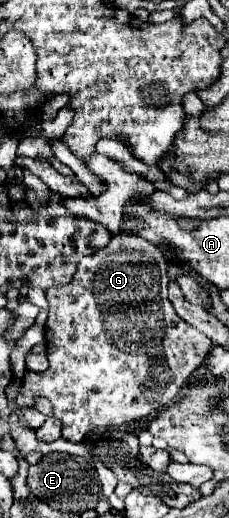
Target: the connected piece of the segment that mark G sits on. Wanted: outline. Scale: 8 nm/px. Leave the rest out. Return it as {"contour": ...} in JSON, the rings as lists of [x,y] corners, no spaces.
{"contour":[[[132,231],[114,235],[104,249],[98,249],[96,253],[84,257],[78,263],[78,269],[76,269],[76,273],[74,273],[74,277],[72,277],[72,281],[68,285],[52,285],[48,289],[48,305],[50,305],[50,313],[48,313],[48,321],[46,321],[46,347],[48,347],[50,367],[44,373],[28,371],[24,375],[24,379],[22,379],[24,383],[22,383],[20,395],[16,399],[16,405],[18,407],[32,405],[32,399],[36,395],[42,395],[42,397],[50,399],[54,417],[58,417],[62,421],[62,437],[68,439],[68,441],[74,441],[74,443],[80,443],[82,437],[86,437],[86,435],[90,435],[90,433],[94,433],[98,429],[116,429],[120,425],[126,425],[126,423],[132,423],[132,421],[140,421],[140,419],[146,419],[146,417],[154,415],[158,411],[158,407],[168,405],[178,395],[178,391],[182,389],[182,385],[186,383],[190,373],[200,365],[200,361],[204,359],[204,355],[212,347],[212,341],[206,335],[202,335],[198,329],[194,329],[192,325],[188,325],[186,321],[182,321],[176,315],[176,311],[174,311],[174,307],[172,307],[172,303],[168,299],[166,259],[162,257],[162,253],[158,253],[158,249],[154,249],[152,243],[148,243],[146,239],[142,239],[140,235],[136,235]]]}

